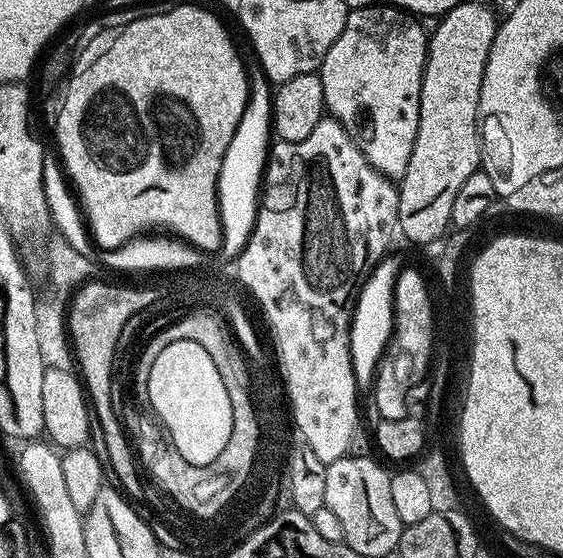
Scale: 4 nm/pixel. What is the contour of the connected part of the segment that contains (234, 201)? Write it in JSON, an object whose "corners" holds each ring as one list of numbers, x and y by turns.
{"corners":[[258,65,247,67,247,85,249,94,245,113,241,113,237,133,233,133,233,141,229,141,229,149,225,153,225,161,221,165,219,174,219,216,223,222,221,251,227,257,238,256,246,245,247,238,251,236,251,230,255,228,255,213,261,198,263,173,267,165,269,144,273,139,271,126,273,87,262,67]]}

